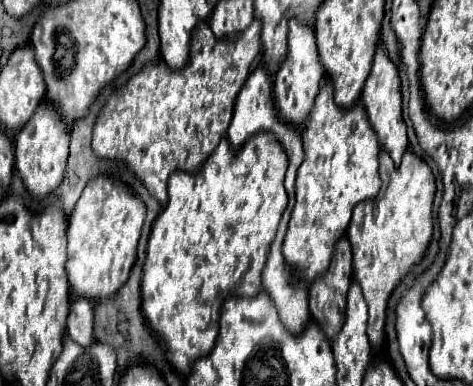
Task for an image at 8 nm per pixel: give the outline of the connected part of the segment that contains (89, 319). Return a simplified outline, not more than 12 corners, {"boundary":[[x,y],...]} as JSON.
{"boundary":[[75,297],[67,335],[81,345],[93,343],[93,303]]}

